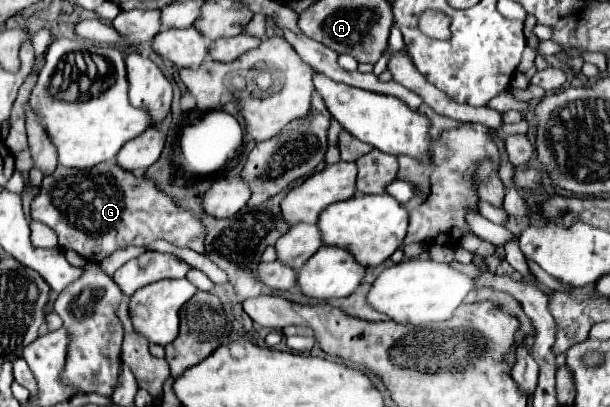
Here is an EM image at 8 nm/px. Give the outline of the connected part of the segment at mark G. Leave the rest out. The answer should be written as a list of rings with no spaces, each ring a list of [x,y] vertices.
[[[114,161],[90,169],[68,169],[60,165],[52,177],[44,177],[32,201],[32,219],[54,229],[62,249],[72,249],[92,263],[100,263],[116,249],[148,245],[156,239],[204,253],[204,229],[200,219],[178,207],[152,179],[122,171]]]

